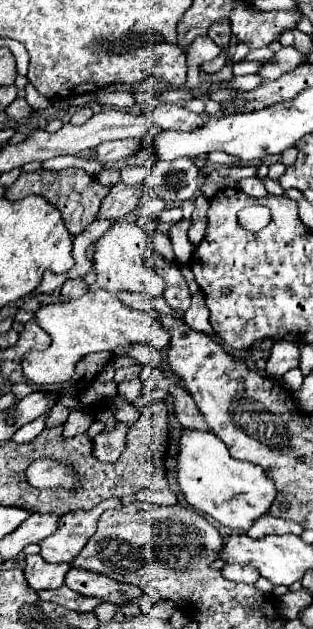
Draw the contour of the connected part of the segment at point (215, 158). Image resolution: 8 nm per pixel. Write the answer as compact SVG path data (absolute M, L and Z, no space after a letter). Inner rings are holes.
M213 151L208 154L205 159L201 159L201 168L204 166L205 162L210 162L216 165L232 166L238 162L238 159L225 152Z

